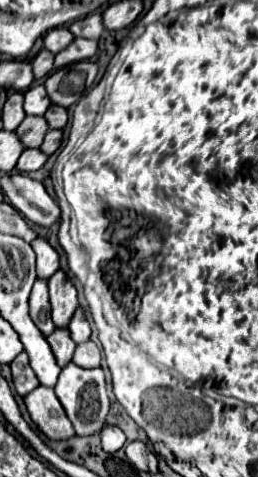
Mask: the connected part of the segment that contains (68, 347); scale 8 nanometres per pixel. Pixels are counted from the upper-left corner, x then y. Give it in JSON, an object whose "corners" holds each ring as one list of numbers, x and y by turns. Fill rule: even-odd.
{"corners":[[55,329,53,335,47,337,47,343,51,345,51,351,57,359,59,367,65,367,71,359,73,359,73,351,75,351,75,343,69,337,69,331,59,331]]}

